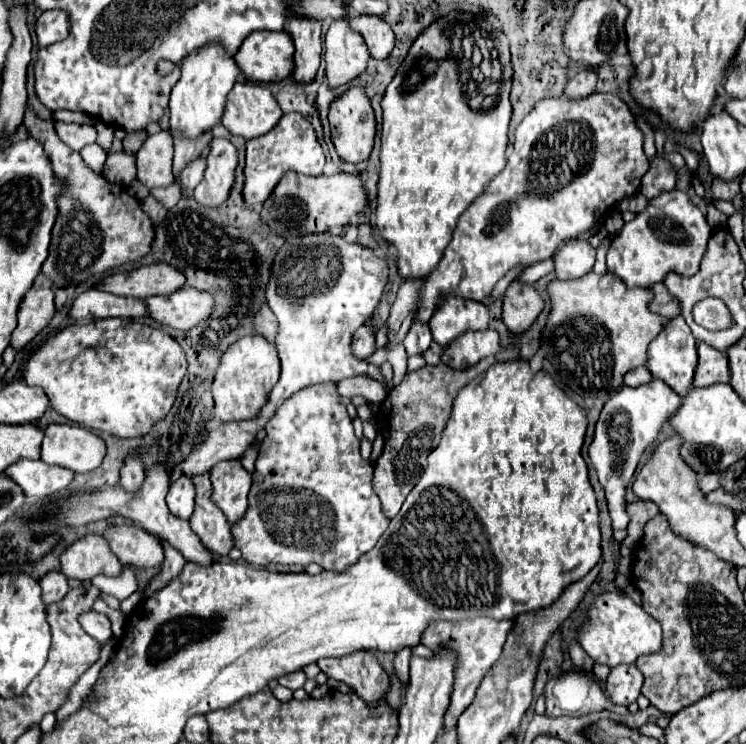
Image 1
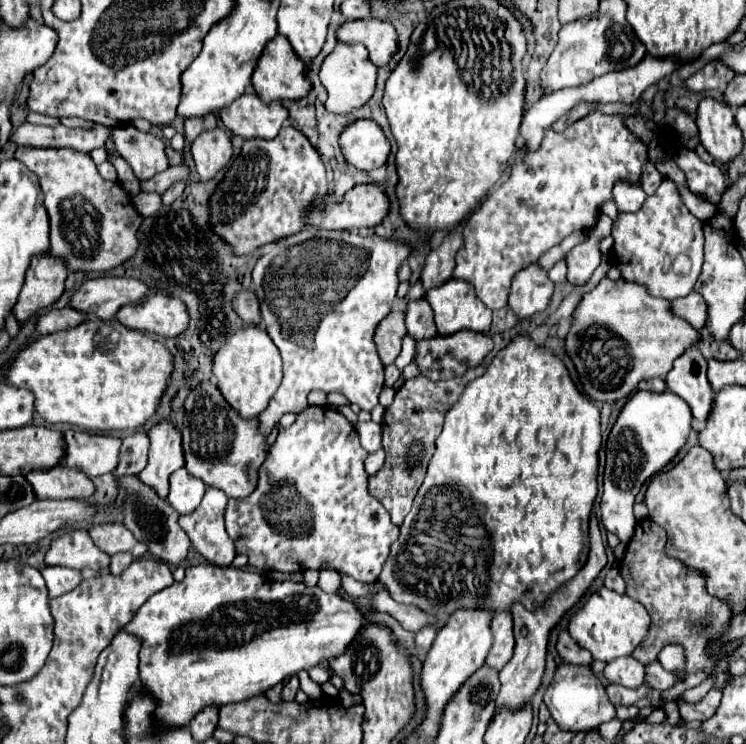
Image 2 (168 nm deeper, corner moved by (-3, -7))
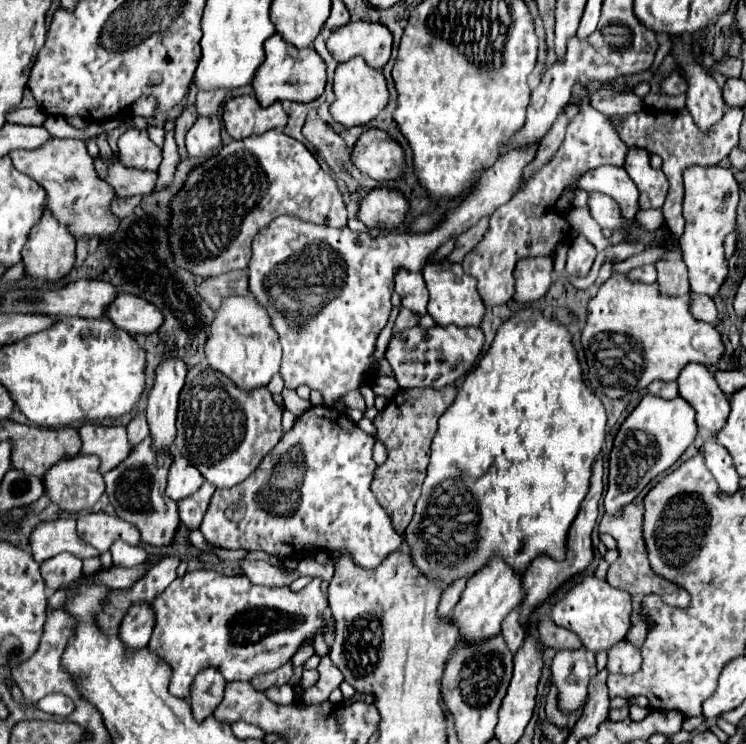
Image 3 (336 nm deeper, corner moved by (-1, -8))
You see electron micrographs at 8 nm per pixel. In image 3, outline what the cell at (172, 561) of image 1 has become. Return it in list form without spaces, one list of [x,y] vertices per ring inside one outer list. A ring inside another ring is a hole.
[[[148,436],[130,452],[130,456],[122,464],[118,464],[114,470],[104,474],[106,494],[110,498],[110,504],[116,510],[118,518],[132,522],[140,530],[142,542],[150,544],[150,546],[170,544],[174,538],[174,532],[180,524],[178,506],[174,500],[166,498],[166,492],[164,492],[170,464],[172,464],[170,454],[154,450],[152,436]]]

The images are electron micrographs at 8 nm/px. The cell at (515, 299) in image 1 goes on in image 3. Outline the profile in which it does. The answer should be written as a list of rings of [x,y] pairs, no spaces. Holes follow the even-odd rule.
[[[528,256],[516,264],[516,294],[518,302],[534,302],[542,298],[552,282],[552,256]]]

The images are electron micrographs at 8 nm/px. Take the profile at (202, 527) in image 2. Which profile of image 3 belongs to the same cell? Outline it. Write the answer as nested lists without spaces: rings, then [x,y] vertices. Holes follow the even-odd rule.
[[[204,482],[198,492],[194,492],[188,498],[178,500],[178,514],[180,514],[180,520],[186,528],[190,528],[190,530],[198,528],[198,524],[202,522],[202,516],[206,514],[206,508],[210,504],[214,490],[216,488],[210,482]]]

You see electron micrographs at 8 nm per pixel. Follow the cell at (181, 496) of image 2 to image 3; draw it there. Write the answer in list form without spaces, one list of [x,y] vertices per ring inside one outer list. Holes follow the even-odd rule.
[[[174,454],[174,462],[172,462],[170,474],[168,474],[166,494],[172,500],[182,500],[182,498],[194,494],[202,486],[202,482],[204,482],[204,478],[198,472],[198,468],[194,468],[182,454]]]

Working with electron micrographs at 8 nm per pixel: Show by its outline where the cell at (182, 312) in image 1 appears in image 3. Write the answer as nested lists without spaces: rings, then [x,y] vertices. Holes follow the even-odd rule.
[[[118,294],[108,306],[104,316],[122,328],[128,334],[150,334],[160,328],[162,314],[154,304],[134,296],[134,294]]]

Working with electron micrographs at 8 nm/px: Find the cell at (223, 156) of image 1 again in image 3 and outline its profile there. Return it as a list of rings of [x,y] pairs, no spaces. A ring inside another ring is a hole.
[[[198,116],[192,128],[186,132],[188,156],[208,158],[222,148],[220,140],[220,120],[218,116]]]

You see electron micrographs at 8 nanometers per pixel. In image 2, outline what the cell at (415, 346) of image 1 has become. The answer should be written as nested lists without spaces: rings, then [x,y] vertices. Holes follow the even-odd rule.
[[[418,299],[408,303],[406,309],[406,331],[408,337],[414,341],[424,341],[436,337],[436,325],[434,325],[434,315],[432,309],[428,307],[426,299]]]

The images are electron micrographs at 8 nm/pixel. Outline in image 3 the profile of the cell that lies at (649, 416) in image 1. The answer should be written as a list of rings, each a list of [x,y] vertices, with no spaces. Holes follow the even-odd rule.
[[[644,394],[634,412],[626,418],[616,434],[610,454],[610,484],[604,496],[604,508],[608,514],[618,514],[622,506],[630,504],[644,486],[658,474],[666,472],[694,442],[698,434],[694,408],[684,398],[664,400],[654,394]]]

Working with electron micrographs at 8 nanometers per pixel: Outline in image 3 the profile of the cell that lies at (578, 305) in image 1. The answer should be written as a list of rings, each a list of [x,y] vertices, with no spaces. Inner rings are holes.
[[[612,274],[600,286],[598,296],[588,302],[588,322],[582,330],[582,344],[588,362],[588,384],[598,396],[608,398],[622,398],[634,390],[644,390],[654,380],[672,382],[686,364],[698,362],[710,366],[724,356],[722,334],[712,324],[690,316],[690,294],[668,296],[658,290],[658,284],[632,282],[624,274]]]

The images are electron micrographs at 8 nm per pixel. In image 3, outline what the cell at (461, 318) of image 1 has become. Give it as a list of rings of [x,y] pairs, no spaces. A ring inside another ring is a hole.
[[[430,258],[422,266],[422,276],[430,290],[428,314],[440,324],[456,324],[456,326],[478,326],[484,316],[484,302],[476,290],[476,278],[462,270],[460,262],[448,262],[446,258],[440,262],[432,262]]]

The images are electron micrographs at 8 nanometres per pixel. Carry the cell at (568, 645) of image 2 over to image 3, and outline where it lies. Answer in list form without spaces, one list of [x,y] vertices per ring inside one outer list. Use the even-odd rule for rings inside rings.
[[[548,616],[538,620],[538,632],[540,632],[540,642],[556,650],[558,648],[580,648],[582,644],[574,632],[556,626]]]

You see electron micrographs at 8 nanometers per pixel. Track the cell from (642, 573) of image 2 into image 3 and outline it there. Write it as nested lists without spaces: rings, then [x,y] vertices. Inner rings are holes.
[[[626,504],[618,516],[604,514],[604,518],[600,522],[600,532],[610,534],[616,540],[616,544],[618,544],[618,560],[608,568],[606,582],[610,586],[614,586],[614,588],[622,588],[622,590],[630,592],[630,596],[632,596],[632,614],[630,614],[632,626],[628,630],[626,638],[638,648],[644,644],[644,638],[646,638],[646,632],[648,632],[646,622],[642,622],[642,618],[640,618],[640,600],[644,596],[660,594],[666,604],[680,606],[680,608],[690,604],[688,592],[682,592],[682,588],[678,588],[676,584],[670,584],[668,580],[664,580],[660,576],[654,576],[654,572],[650,568],[650,562],[648,562],[648,556],[646,556],[646,546],[644,546],[644,538],[642,538],[642,524],[644,524],[642,510],[638,510],[634,504]]]

